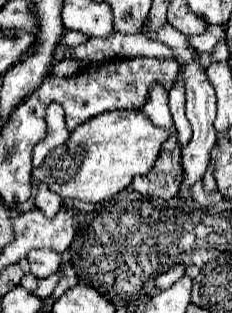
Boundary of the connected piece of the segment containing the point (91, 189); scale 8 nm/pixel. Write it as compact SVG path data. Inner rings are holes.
M143 111L101 113L101 117L79 125L65 145L49 153L47 159L31 171L31 177L37 183L45 183L61 199L99 203L129 187L135 175L149 173L167 135L163 129L149 125Z

